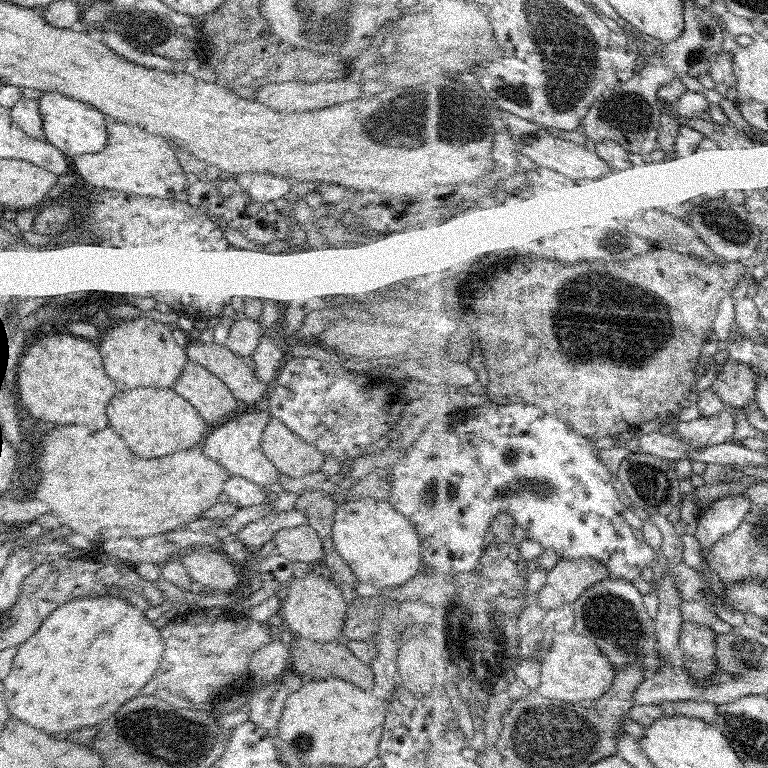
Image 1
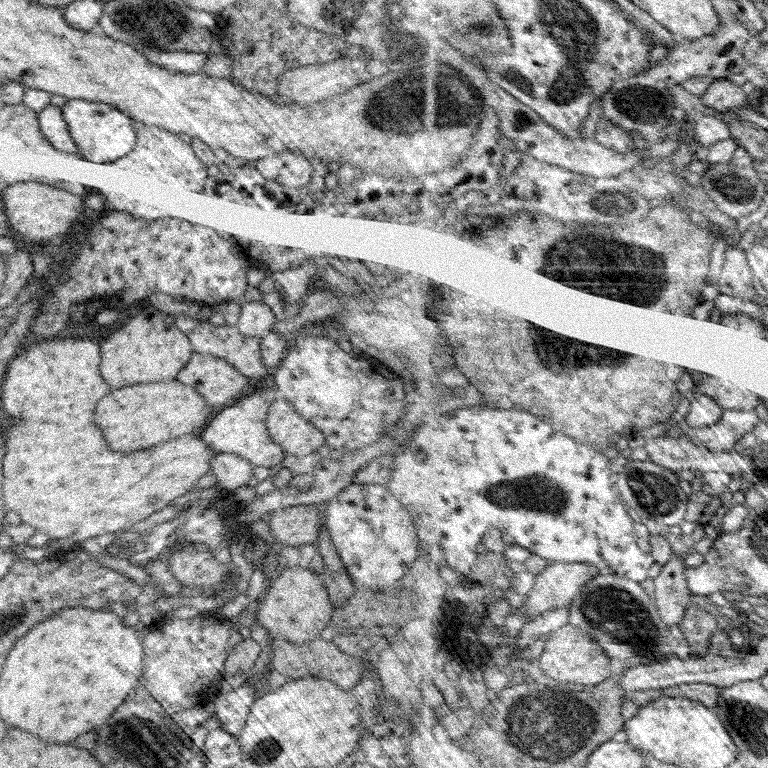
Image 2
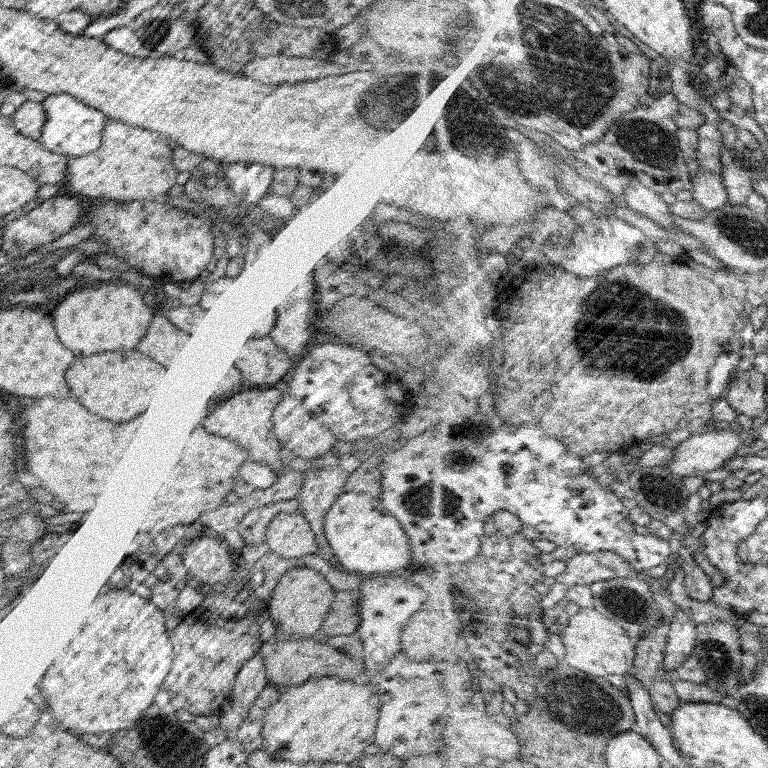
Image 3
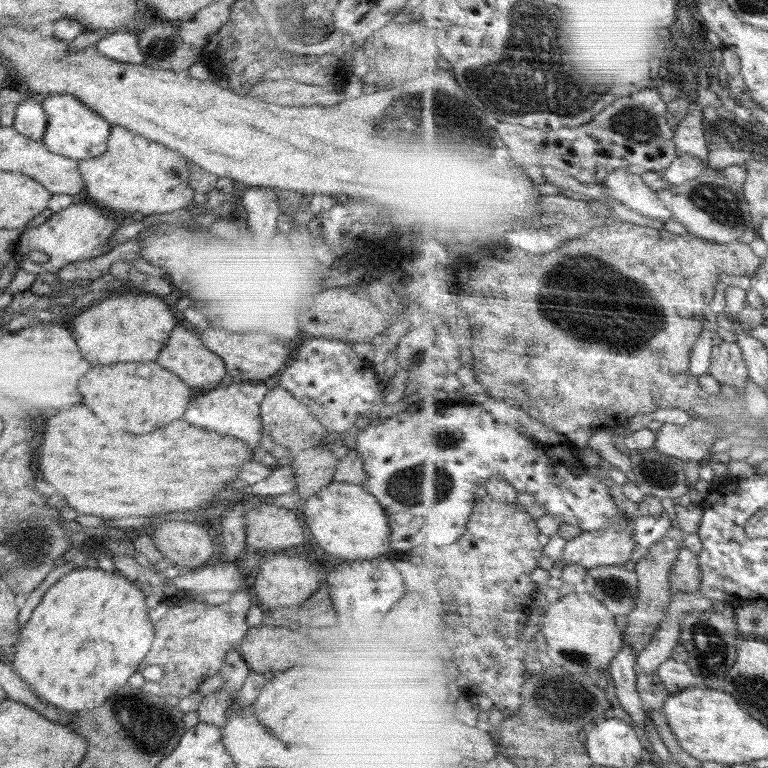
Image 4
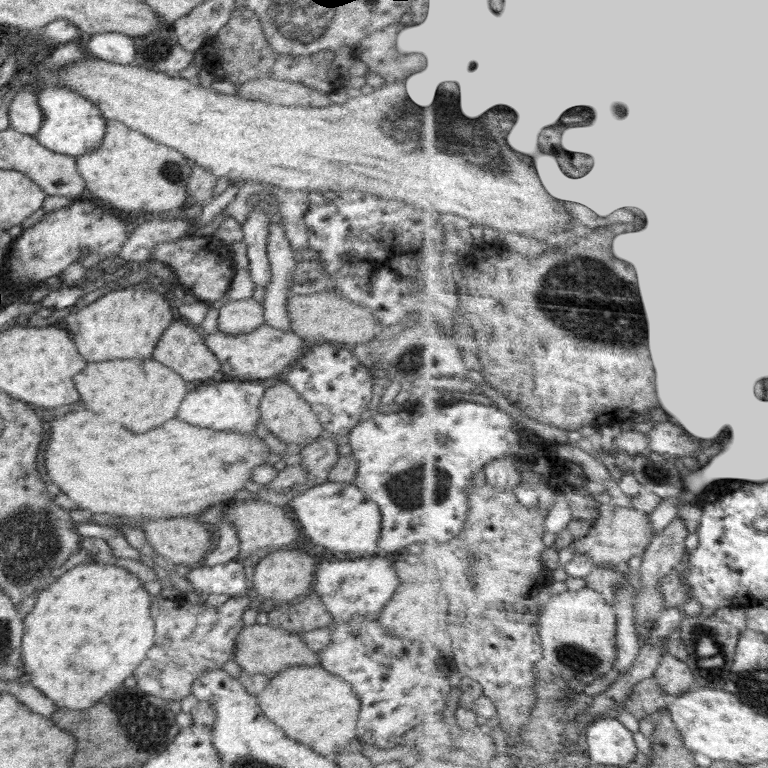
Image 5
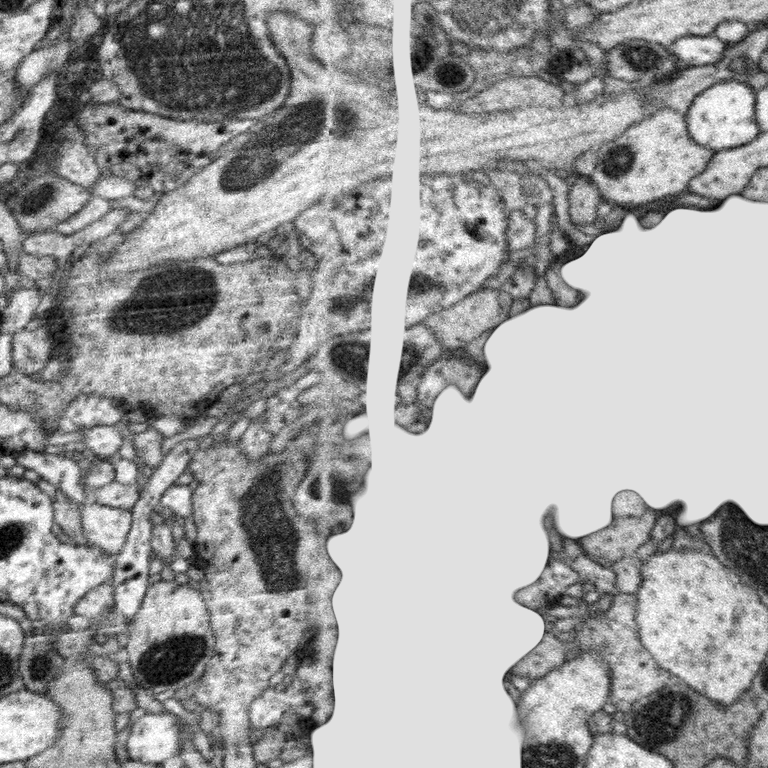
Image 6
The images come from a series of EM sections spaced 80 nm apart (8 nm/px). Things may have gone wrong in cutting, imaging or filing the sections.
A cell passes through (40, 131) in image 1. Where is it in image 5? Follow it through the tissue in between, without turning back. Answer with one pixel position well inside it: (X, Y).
(25, 116)

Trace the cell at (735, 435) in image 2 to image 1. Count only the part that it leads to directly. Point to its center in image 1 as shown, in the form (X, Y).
(707, 432)

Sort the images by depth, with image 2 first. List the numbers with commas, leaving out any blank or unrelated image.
2, 1, 3, 4, 5, 6

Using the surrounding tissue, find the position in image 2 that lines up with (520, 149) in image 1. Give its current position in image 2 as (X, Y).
(518, 137)

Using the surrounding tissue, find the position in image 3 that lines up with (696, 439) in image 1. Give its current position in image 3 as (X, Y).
(709, 449)

